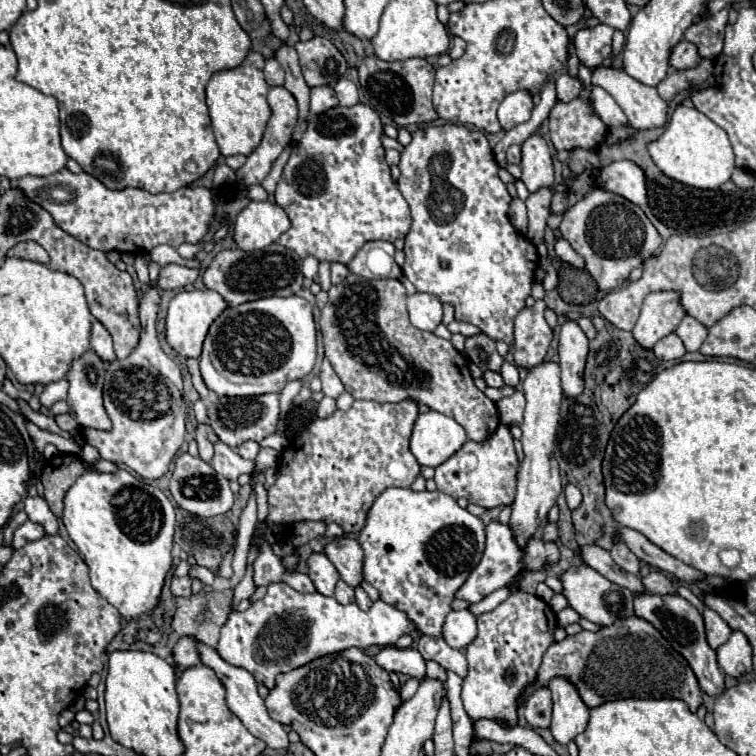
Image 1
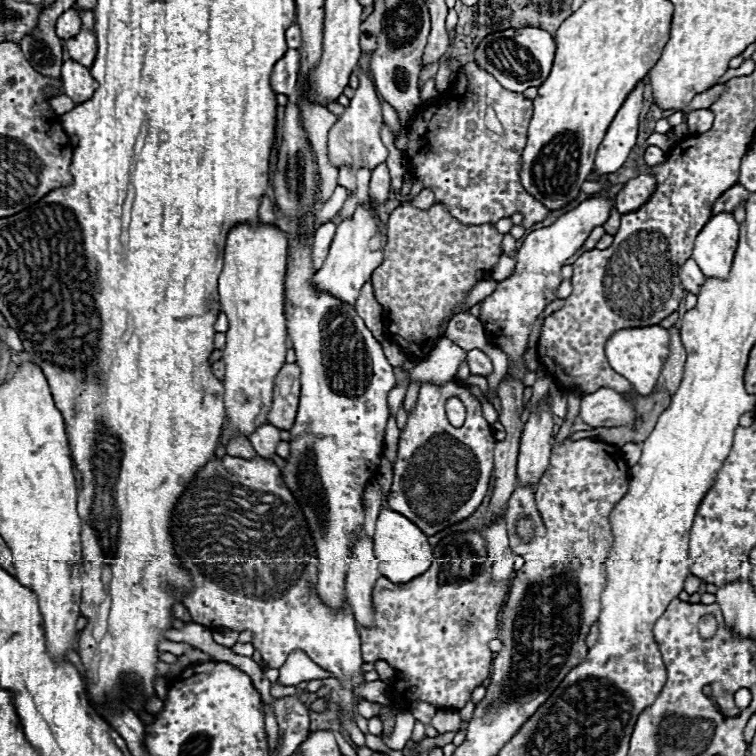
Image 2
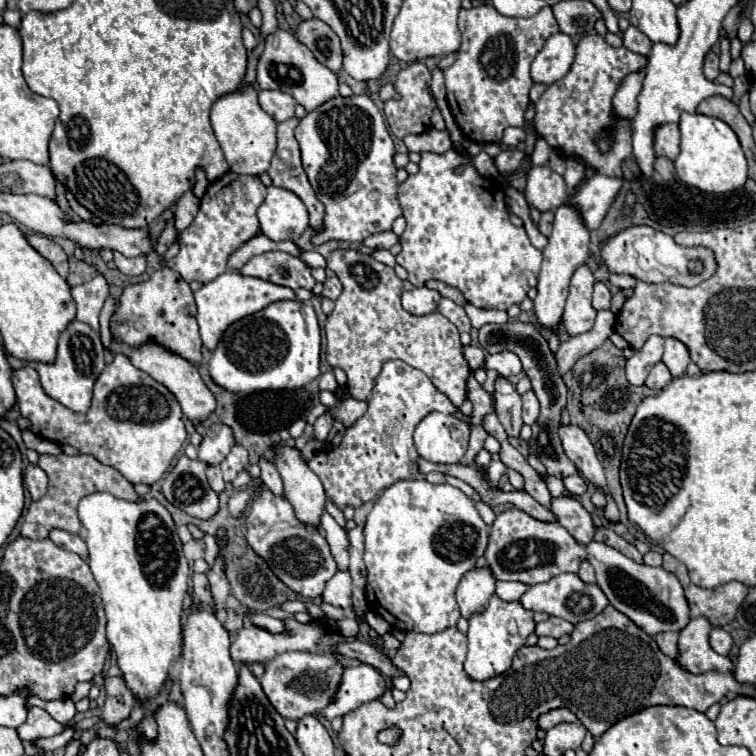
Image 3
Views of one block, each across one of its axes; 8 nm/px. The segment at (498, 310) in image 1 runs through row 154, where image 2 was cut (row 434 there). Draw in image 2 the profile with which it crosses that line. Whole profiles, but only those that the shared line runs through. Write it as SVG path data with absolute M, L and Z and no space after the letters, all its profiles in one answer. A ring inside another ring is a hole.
M456 378L442 386L424 382L408 414L406 428L400 434L388 506L418 524L428 536L470 518L482 504L492 478L494 442L494 432L482 418L480 400L470 394L468 386L460 384ZM450 396L458 396L466 406L466 422L460 428L454 428L446 418L444 404Z

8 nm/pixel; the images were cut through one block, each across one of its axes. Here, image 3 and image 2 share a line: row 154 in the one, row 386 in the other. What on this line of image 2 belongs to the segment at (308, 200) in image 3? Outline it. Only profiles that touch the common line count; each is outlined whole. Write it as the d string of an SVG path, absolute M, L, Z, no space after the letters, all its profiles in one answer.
M284 362L278 376L274 378L274 400L268 412L268 424L290 430L296 418L300 398L300 368Z

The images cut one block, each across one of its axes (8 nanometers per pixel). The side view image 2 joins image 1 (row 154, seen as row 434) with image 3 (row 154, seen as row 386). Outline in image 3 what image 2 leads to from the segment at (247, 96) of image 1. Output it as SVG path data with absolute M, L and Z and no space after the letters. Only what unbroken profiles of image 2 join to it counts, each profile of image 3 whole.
M240 84L234 92L220 96L212 104L210 122L232 172L260 176L268 170L276 148L276 122L260 108L258 90L254 86Z

